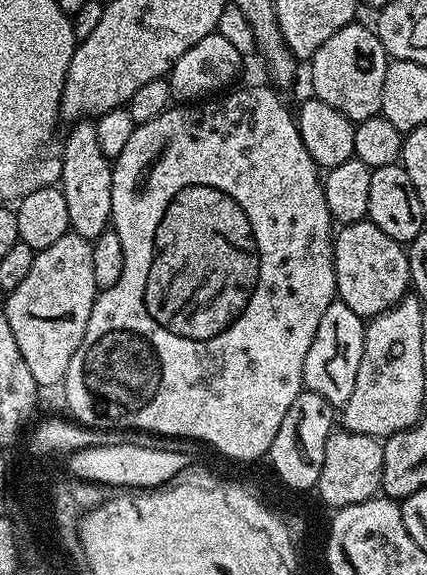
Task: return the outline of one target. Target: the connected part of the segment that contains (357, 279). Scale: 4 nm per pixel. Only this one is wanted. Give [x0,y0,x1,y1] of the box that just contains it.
[333,223,410,318]

